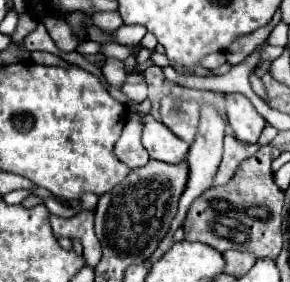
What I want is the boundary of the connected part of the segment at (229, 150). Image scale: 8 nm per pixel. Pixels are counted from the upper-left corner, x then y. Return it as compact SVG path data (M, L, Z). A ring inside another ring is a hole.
M226 136L226 140L224 140L224 158L222 158L220 166L218 166L218 172L216 172L216 178L214 178L212 186L224 186L236 174L240 162L250 158L256 150L258 150L258 144L242 146L232 136Z

